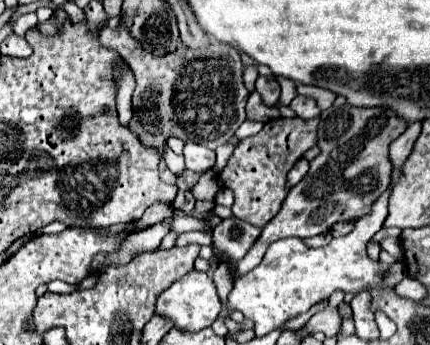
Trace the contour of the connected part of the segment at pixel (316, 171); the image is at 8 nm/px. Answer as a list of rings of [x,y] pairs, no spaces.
[[[329,107],[319,115],[317,147],[321,153],[311,161],[307,175],[289,189],[281,211],[261,229],[251,251],[235,263],[233,279],[255,269],[267,247],[285,237],[313,237],[327,233],[337,221],[359,219],[367,213],[367,207],[387,189],[391,175],[389,145],[407,129],[407,121],[401,119],[389,107]]]

